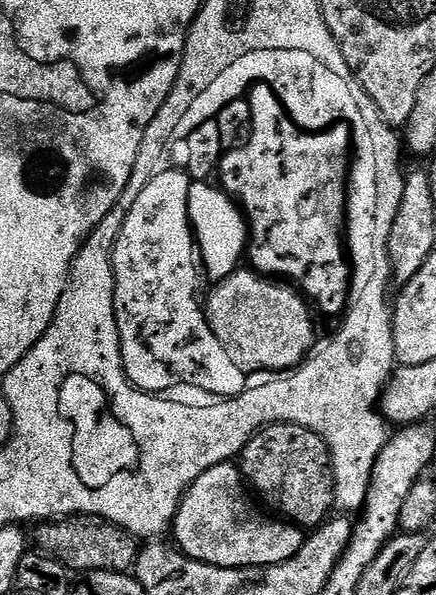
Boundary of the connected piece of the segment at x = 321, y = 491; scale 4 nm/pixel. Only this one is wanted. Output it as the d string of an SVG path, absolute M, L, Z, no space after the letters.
M281 423L266 426L242 449L240 468L247 486L255 494L258 492L275 509L271 509L275 514L303 530L317 529L331 516L330 509L335 508L330 452L310 429Z

